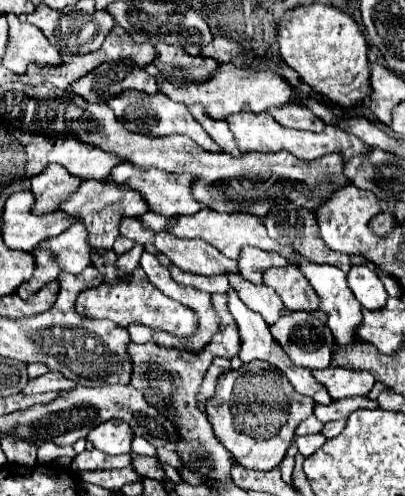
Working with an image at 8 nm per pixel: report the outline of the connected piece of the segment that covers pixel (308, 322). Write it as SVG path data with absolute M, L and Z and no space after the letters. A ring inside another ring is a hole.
M306 313L280 317L274 325L270 325L270 333L300 367L326 369L332 361L334 337L330 329L320 325L320 321L312 321Z

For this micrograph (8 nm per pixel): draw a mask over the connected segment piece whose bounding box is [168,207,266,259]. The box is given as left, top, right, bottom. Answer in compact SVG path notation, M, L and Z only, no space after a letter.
M204 207L196 215L176 215L174 219L176 219L174 223L168 223L168 231L172 235L180 239L202 239L230 259L236 259L244 245L262 247L262 249L266 247L264 245L264 239L266 239L264 223L256 215L250 215L250 213L218 213L218 211Z

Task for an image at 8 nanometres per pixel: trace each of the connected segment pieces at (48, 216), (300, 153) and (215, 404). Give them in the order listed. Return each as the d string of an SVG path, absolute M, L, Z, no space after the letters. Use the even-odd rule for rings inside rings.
M20 191L8 197L2 213L4 219L2 237L10 249L32 251L44 239L56 237L80 221L80 217L62 211L36 215L32 213L32 207L34 207L32 191Z
M234 113L234 115L226 117L226 123L228 123L230 131L234 133L240 151L244 151L244 153L248 153L248 151L262 151L262 153L288 151L288 153L292 153L292 155L296 155L298 159L304 159L304 161L312 161L312 159L318 159L318 157L324 157L324 155L330 155L330 153L342 153L344 155L344 161L348 161L354 155L360 155L360 153L368 153L370 151L364 145L364 141L360 141L356 135L344 133L342 129L336 129L332 125L328 125L324 129L324 133L296 131L296 129L282 127L268 113Z
M244 363L240 369L230 369L218 377L216 395L206 403L206 417L236 463L246 469L268 471L280 465L294 439L296 427L312 415L314 401L312 397L296 393L286 375L278 369L254 369L252 365L266 363ZM240 403L242 407L238 407ZM252 407L258 411L250 411Z

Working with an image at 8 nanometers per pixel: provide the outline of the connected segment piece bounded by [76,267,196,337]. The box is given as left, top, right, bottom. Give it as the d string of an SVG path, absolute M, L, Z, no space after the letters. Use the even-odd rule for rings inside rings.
M136 269L134 277L130 283L124 281L116 281L114 285L102 283L94 289L82 291L76 299L76 311L84 317L92 317L92 319L110 319L120 327L128 327L134 321L140 321L148 327L156 327L156 329L164 329L170 331L174 335L190 335L196 329L196 317L192 317L192 311L184 305L180 305L178 301L172 301L170 297L166 297L160 289L156 289L148 277L144 275L144 269Z

